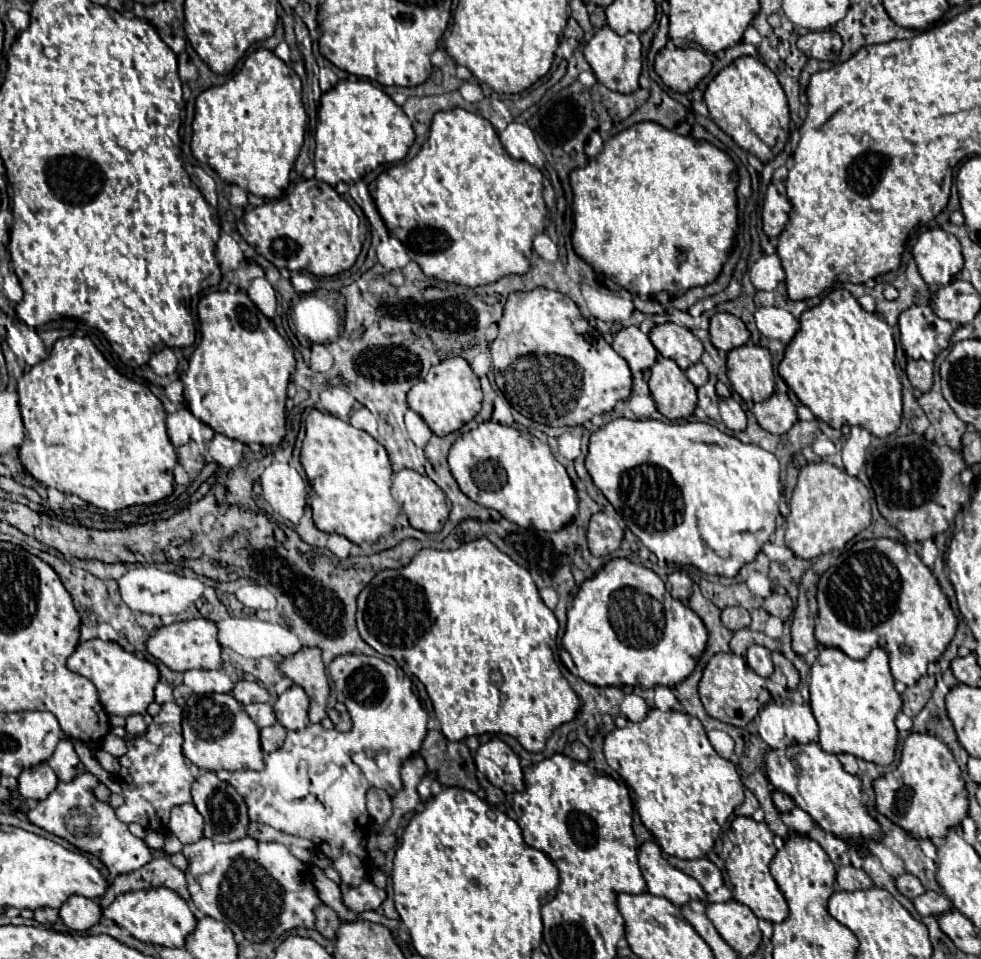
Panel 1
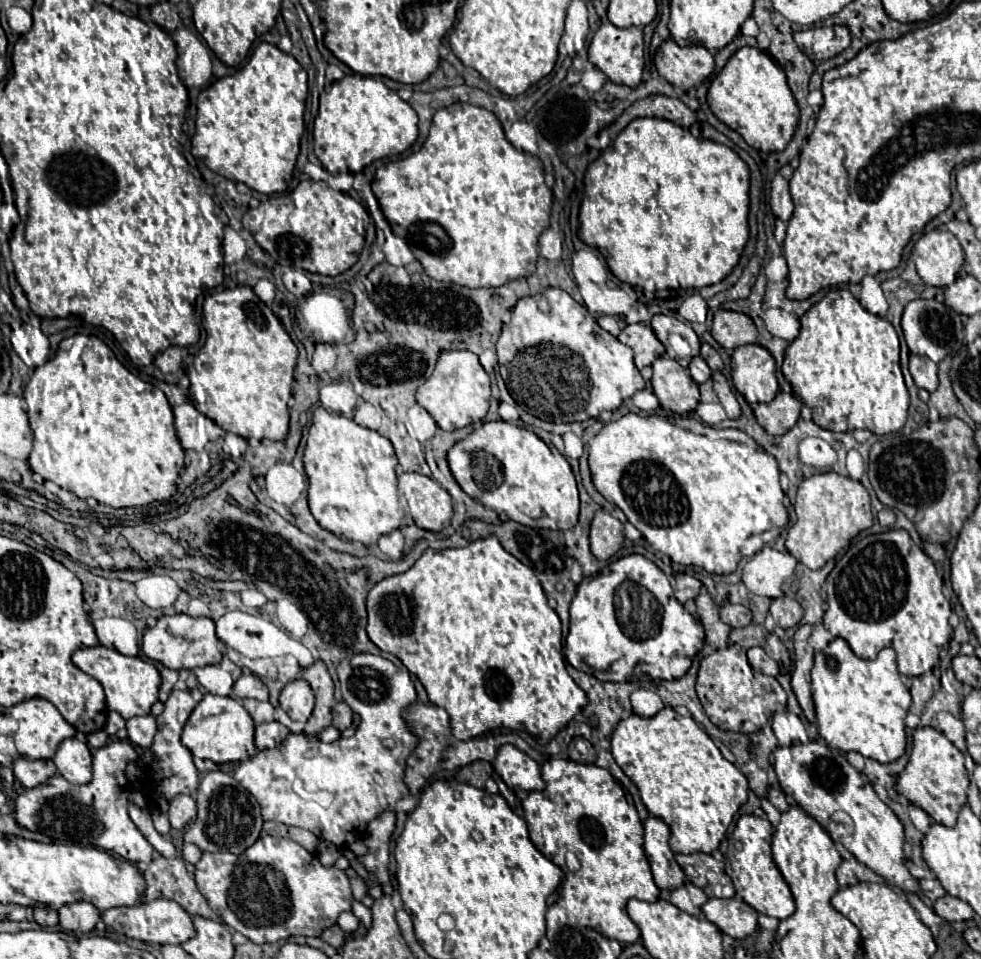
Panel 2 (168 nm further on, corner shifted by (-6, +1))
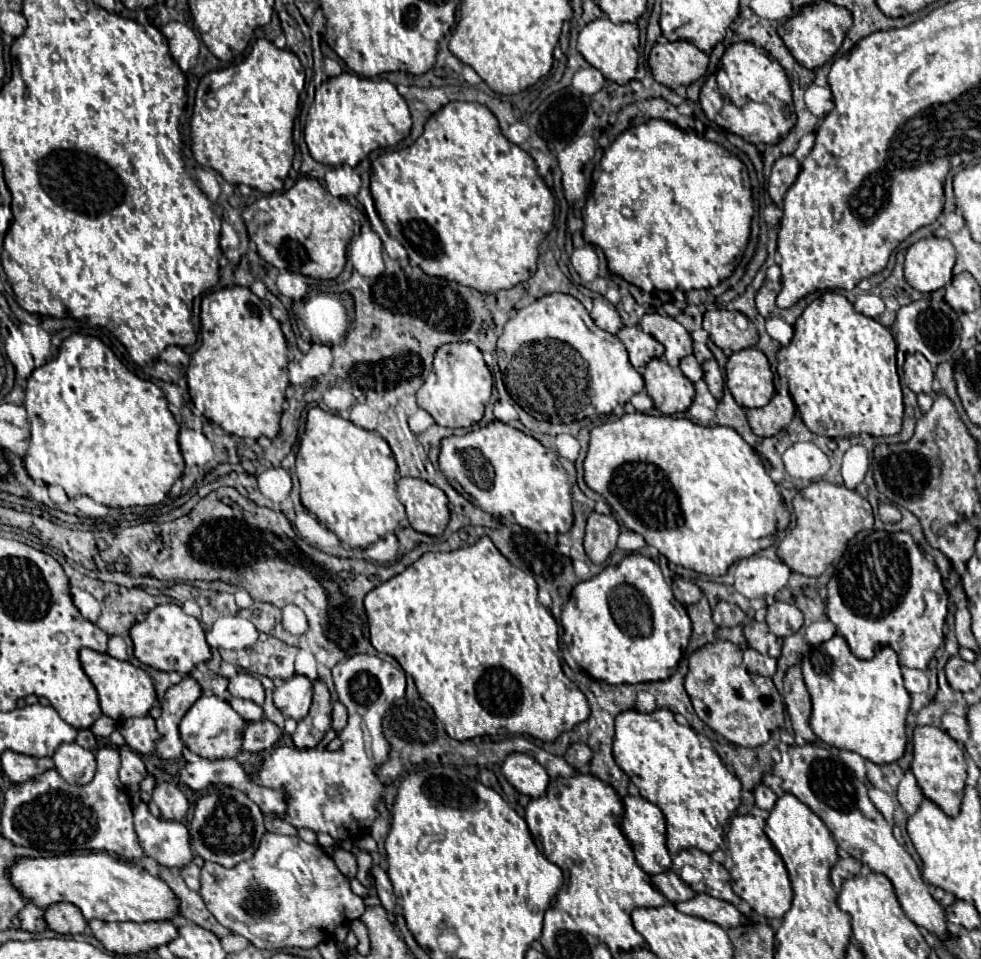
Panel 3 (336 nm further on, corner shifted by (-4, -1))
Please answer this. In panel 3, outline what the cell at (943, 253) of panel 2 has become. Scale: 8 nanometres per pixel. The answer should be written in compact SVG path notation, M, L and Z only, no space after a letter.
M928 236L912 244L904 258L904 278L918 292L934 292L952 280L956 262L954 248L948 240Z

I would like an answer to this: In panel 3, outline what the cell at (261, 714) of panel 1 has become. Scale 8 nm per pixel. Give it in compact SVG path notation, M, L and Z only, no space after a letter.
M232 698L230 706L246 720L246 722L254 722L254 720L262 720L264 712L258 704L254 704L252 700L244 700L244 698Z

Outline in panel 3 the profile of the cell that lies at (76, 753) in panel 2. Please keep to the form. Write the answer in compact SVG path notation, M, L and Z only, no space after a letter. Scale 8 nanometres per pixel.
M76 742L62 744L56 754L54 754L54 764L58 774L68 782L68 784L88 784L94 774L96 774L96 760L94 752L78 746Z

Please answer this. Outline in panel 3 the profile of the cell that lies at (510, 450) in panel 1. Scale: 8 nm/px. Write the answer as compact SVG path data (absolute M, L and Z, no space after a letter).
M490 422L464 436L448 436L440 448L440 470L476 506L532 532L562 534L572 528L572 490L558 456L536 438L504 422Z

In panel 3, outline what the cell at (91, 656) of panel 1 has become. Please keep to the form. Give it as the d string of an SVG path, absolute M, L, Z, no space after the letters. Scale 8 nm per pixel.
M90 648L80 650L80 662L82 662L86 676L90 678L90 682L94 684L94 688L98 692L102 714L106 714L114 720L126 720L132 716L146 716L148 710L154 706L154 702L156 702L154 684L152 684L152 678L148 676L148 672L144 672L142 668L136 668L130 662L116 660L108 654L100 654Z

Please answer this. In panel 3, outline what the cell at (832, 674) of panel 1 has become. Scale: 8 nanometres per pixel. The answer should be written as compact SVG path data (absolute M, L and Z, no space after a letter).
M834 634L830 640L812 646L802 656L802 676L806 682L806 688L812 698L812 716L810 726L814 734L828 746L836 746L840 750L852 750L860 756L868 758L874 764L890 764L902 758L906 750L906 714L910 710L910 694L904 688L898 656L892 648L882 648L876 652L874 658L862 660L856 658L846 640L838 634Z

